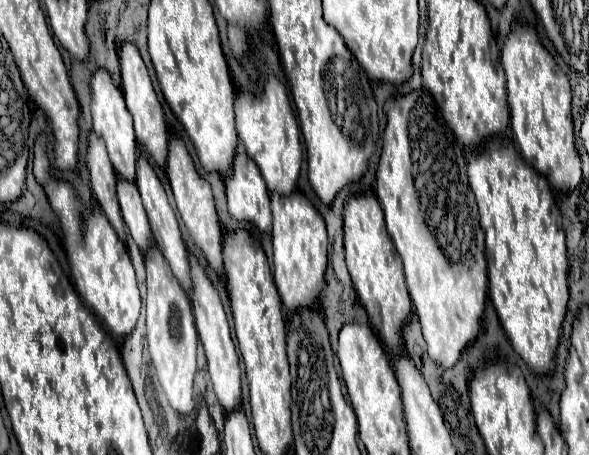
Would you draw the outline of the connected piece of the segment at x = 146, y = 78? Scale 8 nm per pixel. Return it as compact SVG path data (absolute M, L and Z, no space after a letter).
M122 42L118 46L118 58L120 58L120 68L122 68L122 92L126 98L126 108L134 118L134 130L138 144L142 146L144 152L148 152L160 166L166 166L166 154L168 154L168 128L164 120L162 106L156 98L148 68L138 52L138 48L130 42Z

